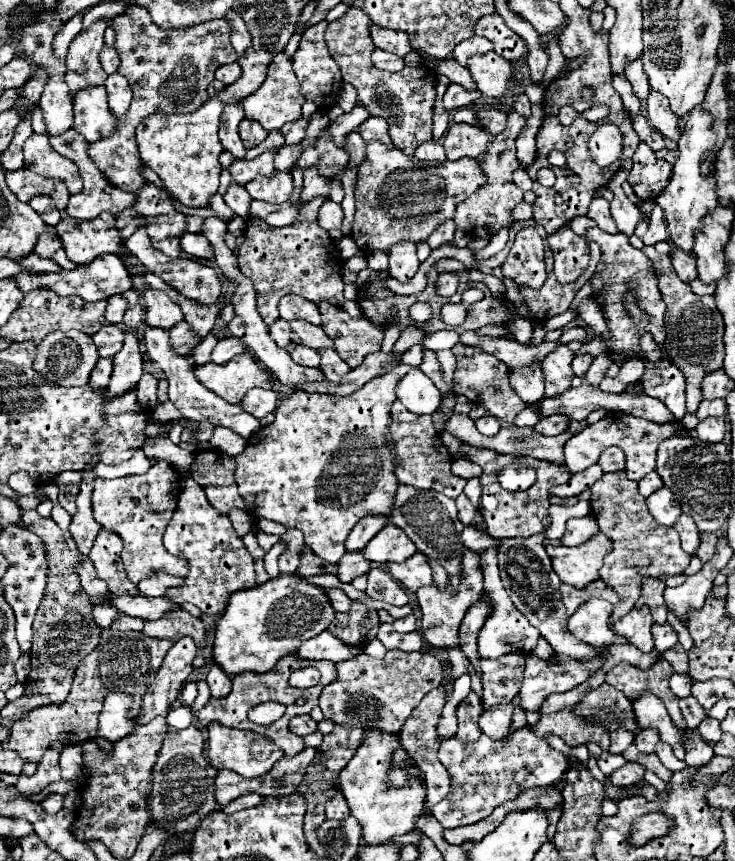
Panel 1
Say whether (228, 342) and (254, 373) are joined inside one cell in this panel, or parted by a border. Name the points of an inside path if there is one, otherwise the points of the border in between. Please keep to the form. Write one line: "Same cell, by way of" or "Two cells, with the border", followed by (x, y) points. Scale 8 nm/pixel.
Two cells, with the border (210, 360), (213, 361), (213, 363), (225, 364), (226, 362), (229, 362), (233, 357), (236, 357), (241, 353), (246, 353), (249, 351)

